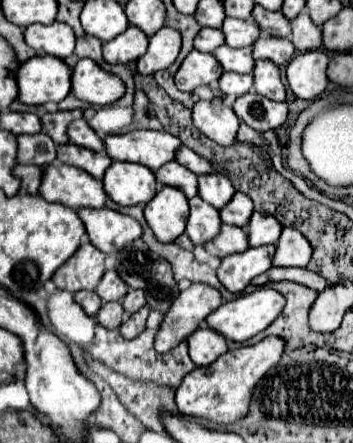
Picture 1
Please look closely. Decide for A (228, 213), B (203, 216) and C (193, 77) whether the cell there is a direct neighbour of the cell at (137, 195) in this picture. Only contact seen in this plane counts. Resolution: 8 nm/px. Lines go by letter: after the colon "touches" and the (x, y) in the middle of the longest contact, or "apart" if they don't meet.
A: apart
B: apart
C: apart

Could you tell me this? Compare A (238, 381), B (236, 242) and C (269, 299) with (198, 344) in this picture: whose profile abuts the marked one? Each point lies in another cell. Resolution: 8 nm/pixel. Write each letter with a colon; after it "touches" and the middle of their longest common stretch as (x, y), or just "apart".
A: touches (213, 360)
B: apart
C: touches (215, 331)

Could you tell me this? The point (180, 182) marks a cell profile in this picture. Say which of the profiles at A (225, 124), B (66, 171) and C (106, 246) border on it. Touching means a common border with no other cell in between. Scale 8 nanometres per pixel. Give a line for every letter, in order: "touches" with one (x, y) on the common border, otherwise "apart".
A: apart
B: apart
C: apart

